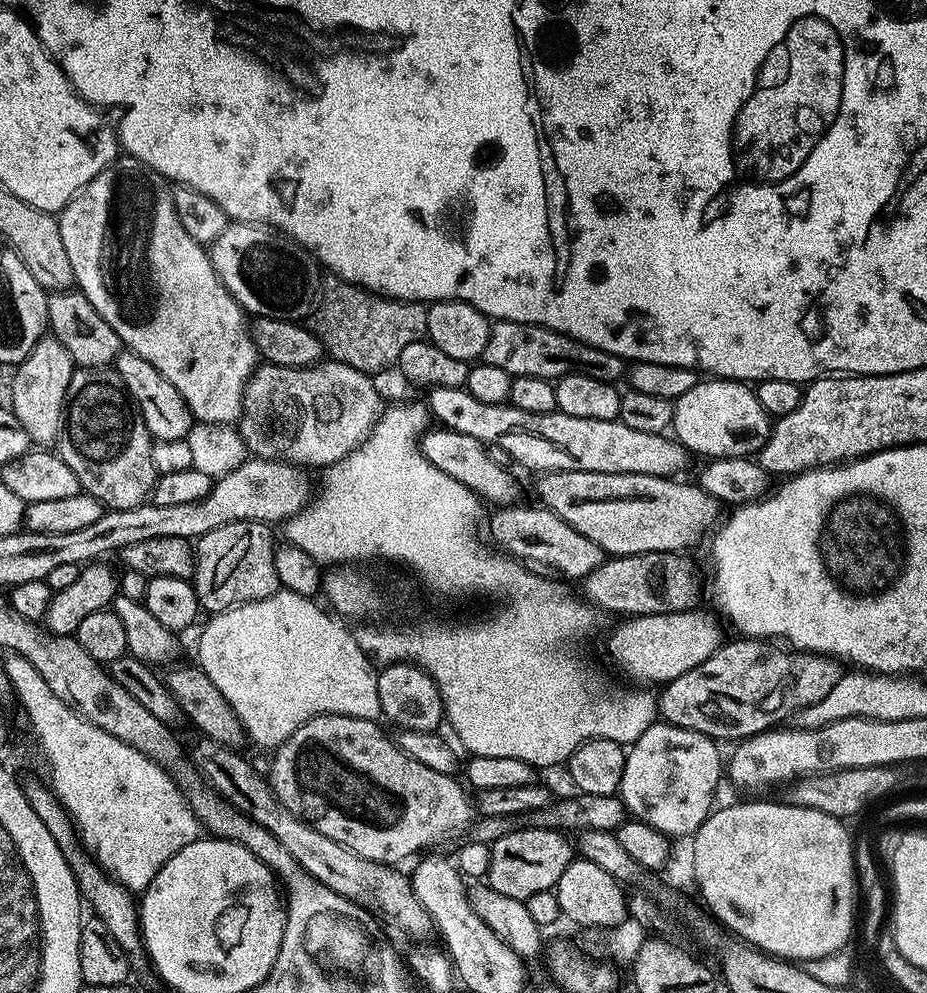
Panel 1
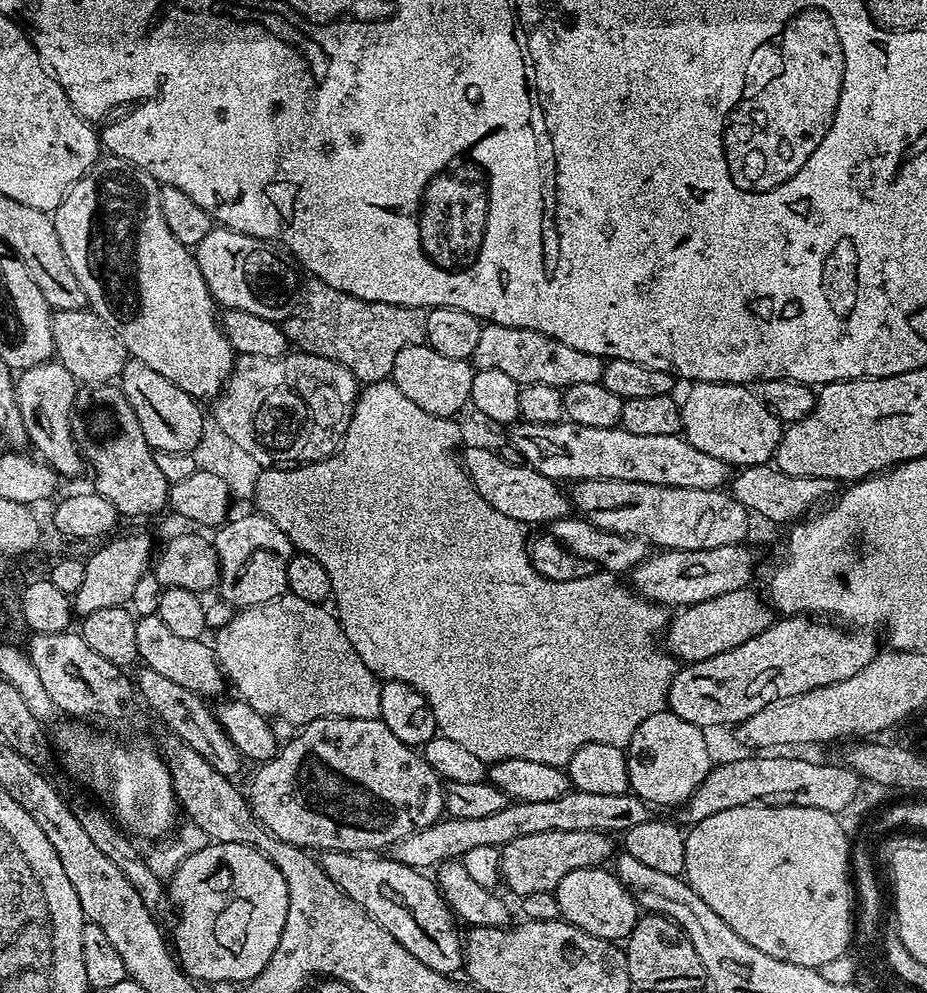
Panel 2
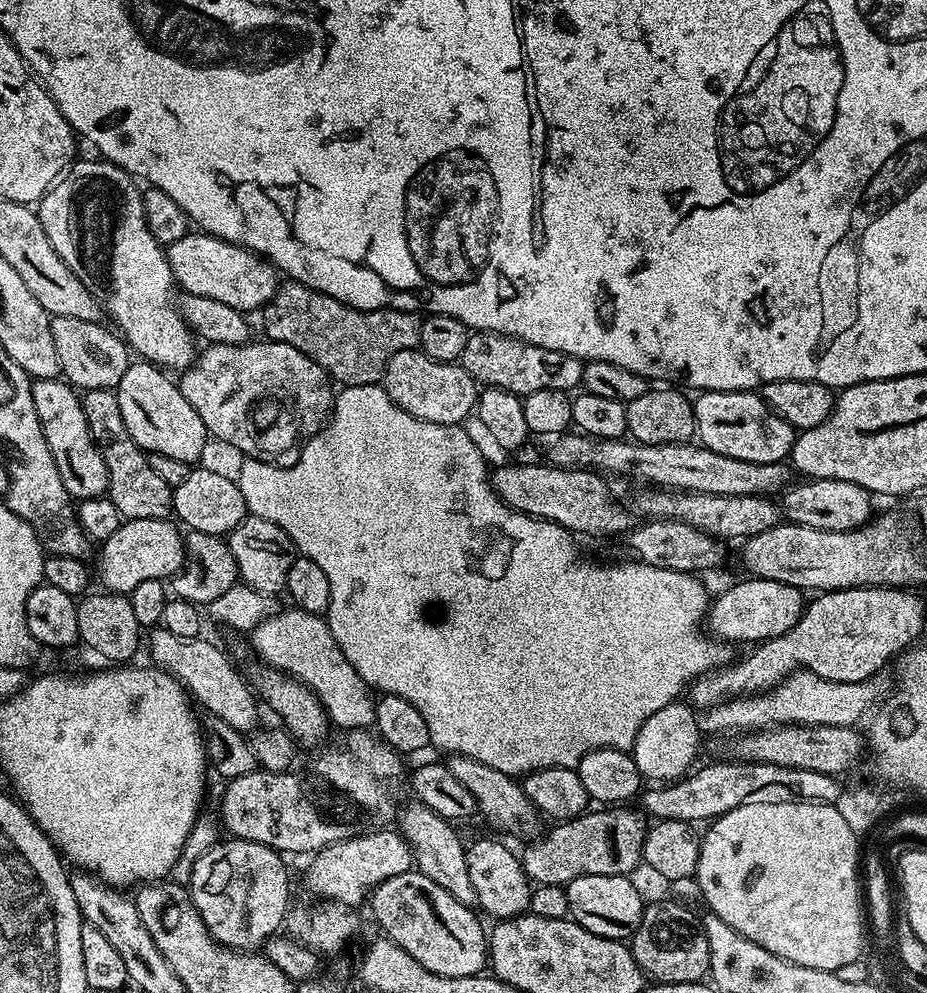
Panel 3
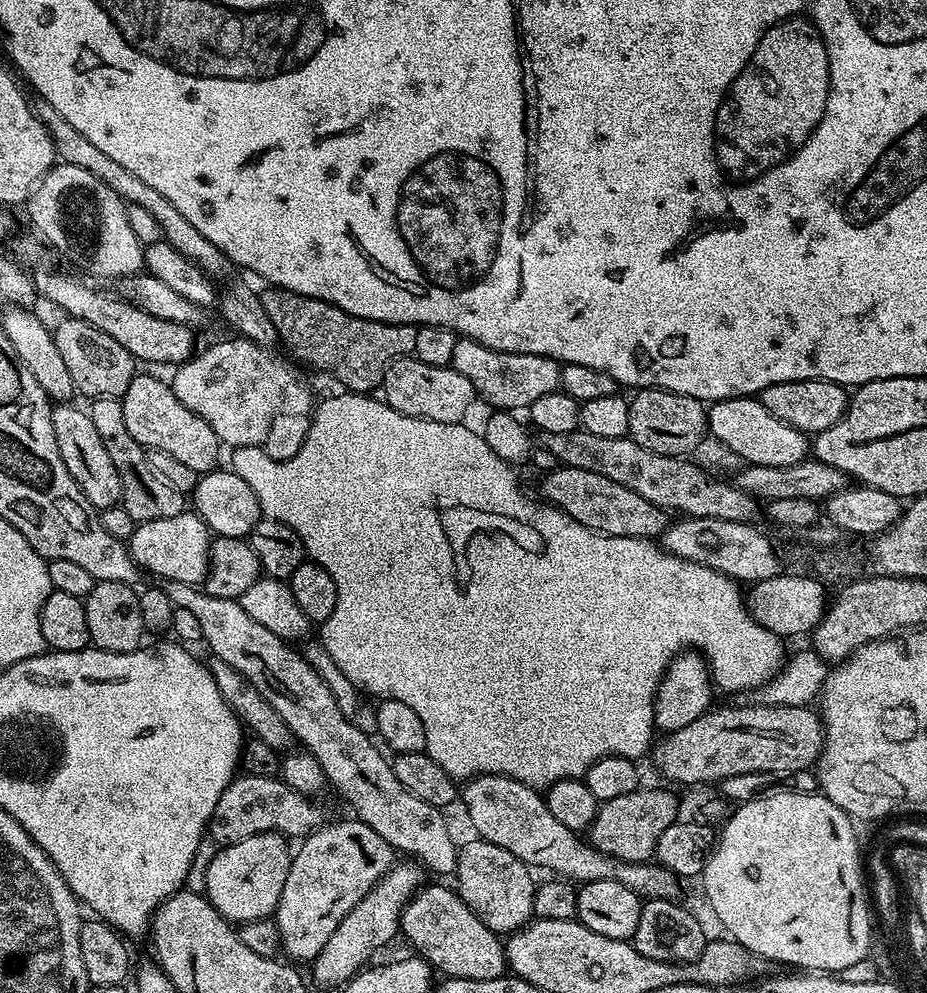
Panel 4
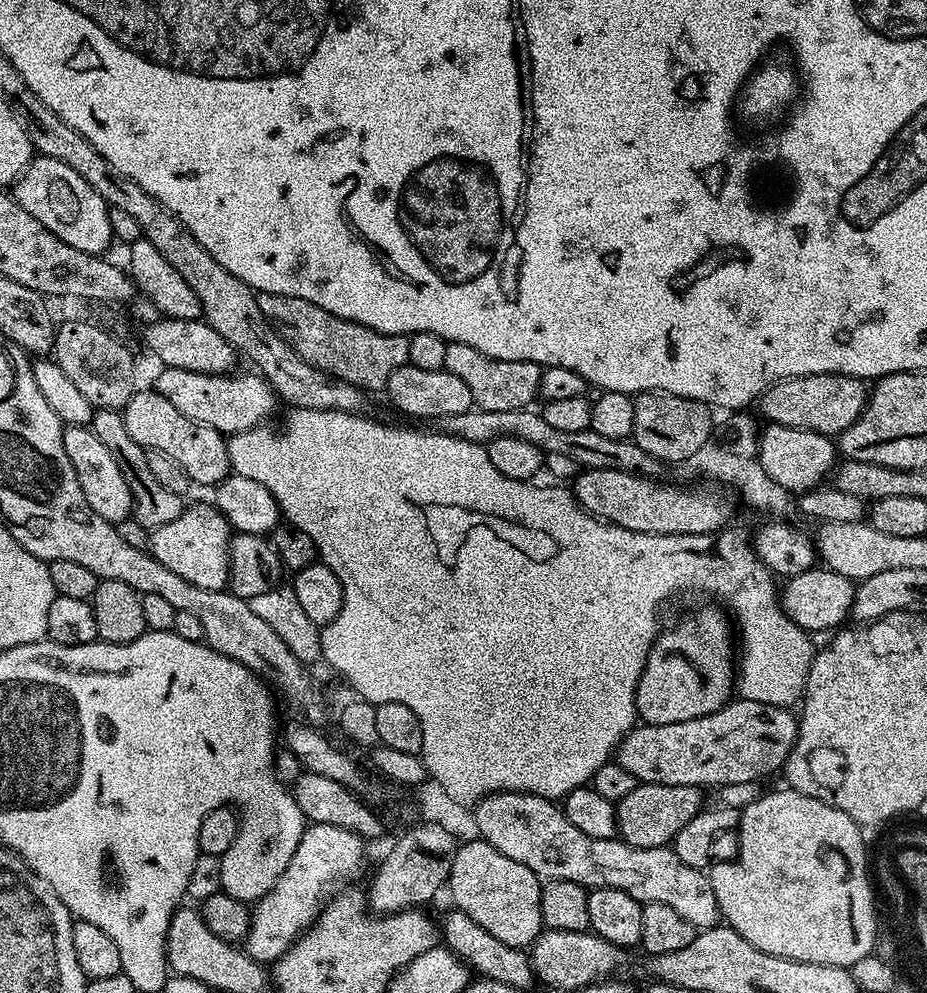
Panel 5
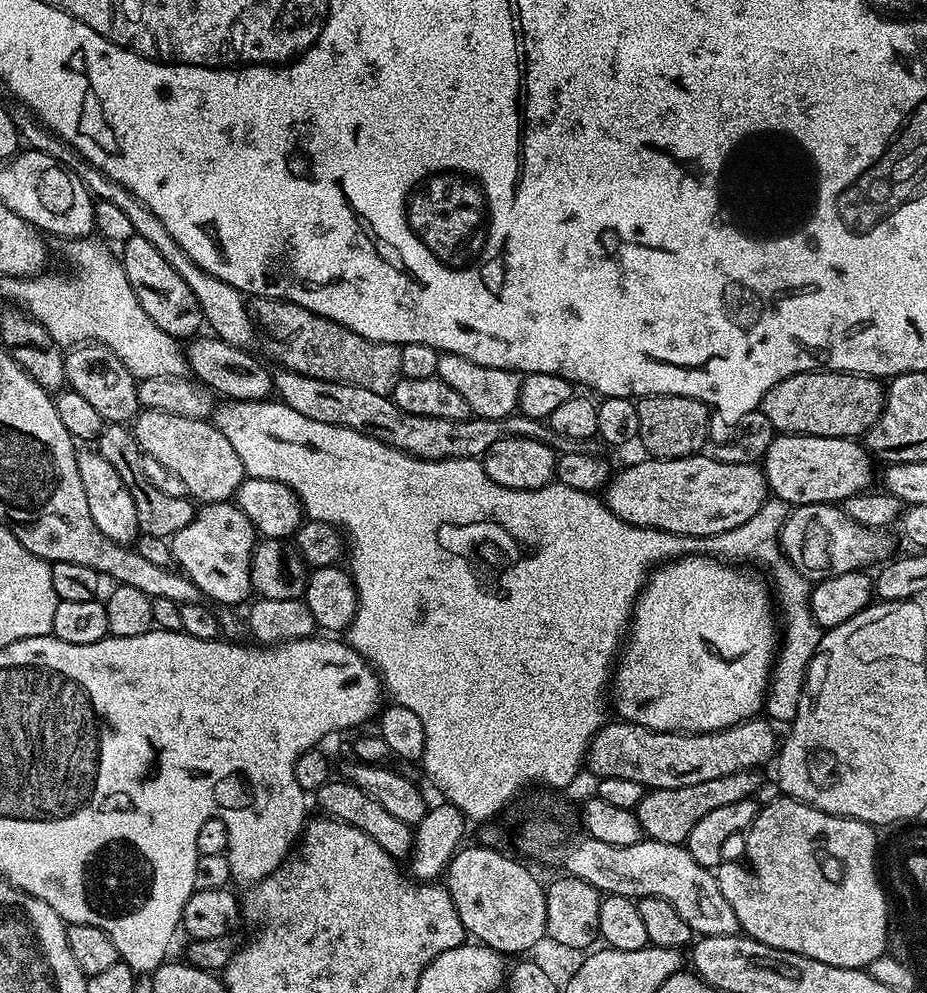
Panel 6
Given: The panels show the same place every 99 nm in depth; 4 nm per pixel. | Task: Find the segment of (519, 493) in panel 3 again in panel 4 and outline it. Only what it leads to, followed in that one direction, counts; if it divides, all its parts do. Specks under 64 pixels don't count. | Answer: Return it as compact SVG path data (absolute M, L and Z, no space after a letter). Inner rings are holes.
M555 468L543 477L543 499L560 508L574 522L582 522L591 532L599 532L602 536L643 536L656 538L663 533L670 523L667 511L654 502L646 502L642 494L634 494L634 490L626 490L626 486L618 486L618 482L610 482L602 474L594 474L594 470L578 470L577 468Z

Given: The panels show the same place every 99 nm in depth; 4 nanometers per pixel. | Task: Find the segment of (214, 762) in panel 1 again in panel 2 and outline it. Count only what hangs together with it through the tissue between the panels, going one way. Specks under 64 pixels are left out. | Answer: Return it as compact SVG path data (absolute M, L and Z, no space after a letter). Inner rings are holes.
M328 850L319 857L324 873L340 887L358 906L362 906L418 962L430 966L430 970L444 975L455 975L456 970L463 967L463 939L458 934L457 921L451 913L451 908L431 879L428 880L423 871L408 868L393 858L387 860L372 860L376 858L361 858L350 852Z

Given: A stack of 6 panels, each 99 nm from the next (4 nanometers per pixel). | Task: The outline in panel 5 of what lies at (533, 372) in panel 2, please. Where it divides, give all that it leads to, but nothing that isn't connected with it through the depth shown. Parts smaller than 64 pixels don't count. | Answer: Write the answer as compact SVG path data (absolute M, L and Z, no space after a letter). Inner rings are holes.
M462 342L448 343L444 371L462 378L470 389L472 403L482 410L518 410L529 407L540 395L541 365L534 362L506 362L490 358L474 346L462 346Z

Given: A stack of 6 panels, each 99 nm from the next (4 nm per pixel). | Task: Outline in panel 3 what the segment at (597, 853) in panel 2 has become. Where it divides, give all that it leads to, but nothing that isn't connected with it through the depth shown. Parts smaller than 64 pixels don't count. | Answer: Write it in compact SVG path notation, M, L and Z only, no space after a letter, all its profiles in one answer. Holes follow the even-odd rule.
M600 806L573 820L559 821L522 852L524 872L533 885L567 886L574 878L590 874L631 877L644 858L644 839L650 824L643 811L632 806Z

